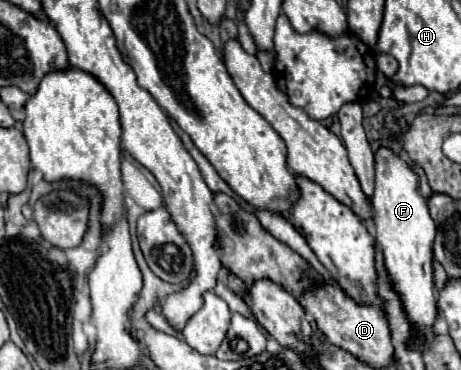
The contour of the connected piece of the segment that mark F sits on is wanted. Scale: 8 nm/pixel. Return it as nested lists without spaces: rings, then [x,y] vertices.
[[[387,146],[375,150],[375,192],[371,202],[375,210],[375,240],[377,246],[383,248],[385,268],[403,298],[411,324],[421,332],[421,338],[427,340],[439,314],[433,282],[433,244],[437,230],[427,202],[419,194],[419,176]]]

